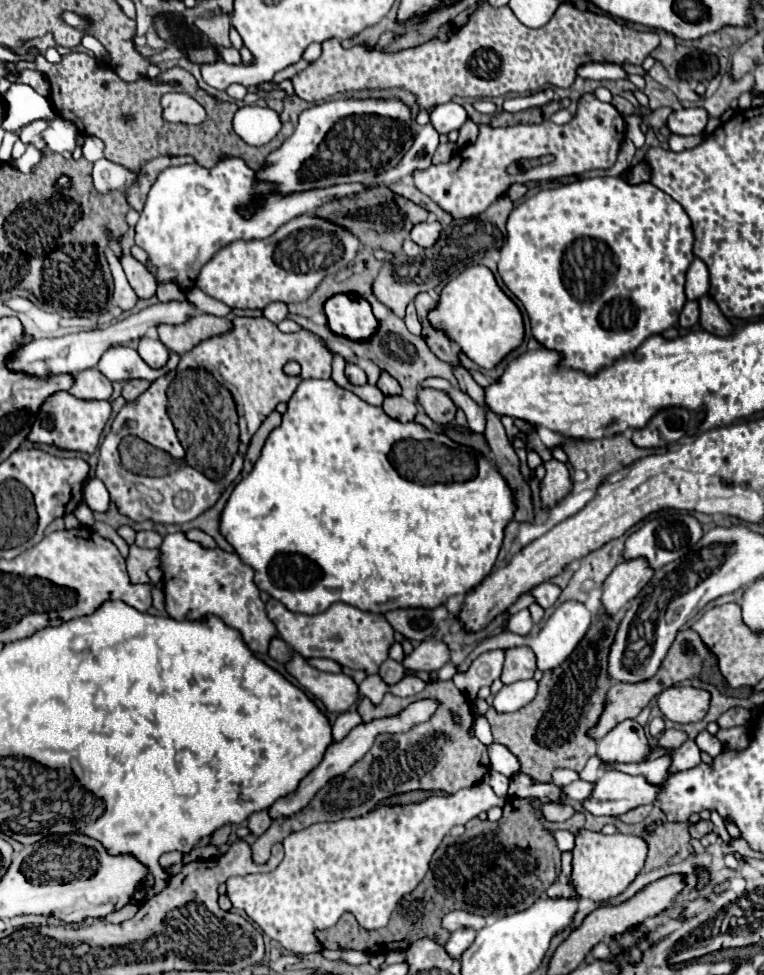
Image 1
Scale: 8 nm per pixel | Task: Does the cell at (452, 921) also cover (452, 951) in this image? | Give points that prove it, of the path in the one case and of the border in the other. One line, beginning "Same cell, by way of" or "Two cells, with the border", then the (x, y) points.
Two cells, with the border (447, 934), (455, 932), (456, 930), (462, 928), (472, 928), (472, 930), (477, 931)

